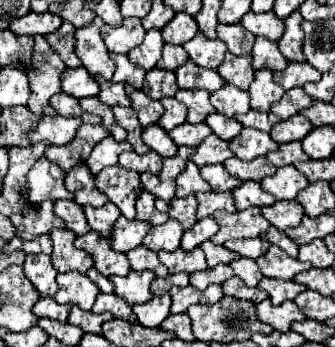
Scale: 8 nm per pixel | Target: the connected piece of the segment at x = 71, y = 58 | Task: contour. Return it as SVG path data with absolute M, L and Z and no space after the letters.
M63 21L63 25L55 33L45 35L45 39L61 55L67 67L81 67L81 59L75 55L75 27L69 21Z

